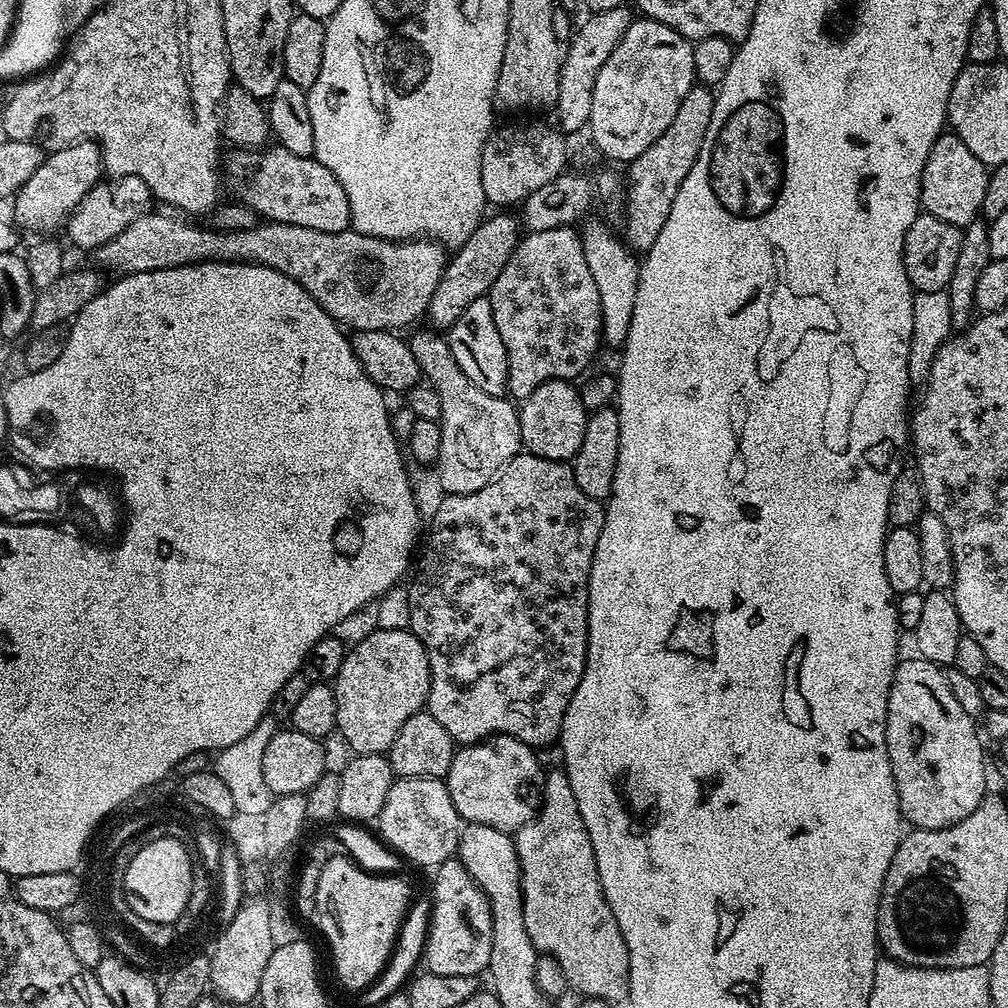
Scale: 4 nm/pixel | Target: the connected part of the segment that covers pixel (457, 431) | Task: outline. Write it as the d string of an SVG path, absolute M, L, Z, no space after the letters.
M435 331L416 332L407 337L410 350L420 367L421 377L438 394L440 403L440 419L442 430L442 450L438 454L434 468L440 471L440 484L447 495L470 494L474 490L482 490L500 471L522 452L522 434L520 433L520 417L518 408L511 399L504 396L486 394L479 386L474 386L466 374L462 374L462 366L454 362L454 354L448 349L447 339Z

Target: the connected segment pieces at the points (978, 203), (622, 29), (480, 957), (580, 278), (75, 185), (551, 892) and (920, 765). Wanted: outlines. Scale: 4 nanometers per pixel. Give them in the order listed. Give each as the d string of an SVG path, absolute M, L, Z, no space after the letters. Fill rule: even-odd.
M942 134L934 142L926 158L920 179L920 206L934 218L957 226L967 226L977 219L986 195L989 169L955 134Z
M625 6L591 13L587 17L589 20L584 20L581 24L579 21L578 27L572 33L572 39L567 41L561 62L557 100L554 105L557 120L555 123L565 133L588 128L590 106L594 106L594 82L598 78L598 70L602 70L606 58L614 54L618 42L631 26L634 19L634 12L631 11L633 12L631 7Z
M458 858L439 865L434 875L436 881L432 884L432 894L430 894L432 912L427 944L422 957L423 963L427 971L434 974L479 977L490 962L492 945L490 902Z
M575 227L528 232L517 243L514 254L510 254L510 262L502 266L502 274L498 274L487 297L494 310L494 326L498 326L502 346L506 346L507 395L513 401L523 402L538 390L538 386L551 380L572 382L577 379L575 376L583 377L584 367L602 348L602 302L594 278L590 278L586 254L582 254L580 232Z
M80 140L77 144L68 144L65 148L49 151L41 165L38 166L38 170L30 176L30 180L26 181L15 193L16 205L12 208L13 214L11 213L15 223L21 229L24 227L28 232L36 232L32 234L56 234L59 228L61 231L67 225L68 217L82 202L82 198L86 198L88 191L96 184L101 183L103 172L104 159L100 153L100 145L94 140Z
M557 770L543 777L542 803L532 821L516 831L514 839L518 858L522 862L526 861L520 874L520 885L524 891L526 934L530 934L530 942L537 953L555 956L558 966L562 966L562 974L566 974L568 986L577 988L583 997L623 1001L628 995L626 942L622 938L622 930L618 930L618 922L614 922L614 914L608 911L608 903L602 894L600 879L594 870L594 854L588 843L582 814L578 814L578 802L574 802L574 790L570 790L567 772ZM563 852L564 865L560 865L559 856ZM563 908L564 913L559 916L556 912Z
M901 659L894 670L886 714L886 746L892 754L892 773L900 799L901 817L907 823L909 820L912 828L938 830L962 822L962 818L974 814L984 800L984 748L980 745L982 738L977 727L975 730L972 726L973 717L958 706L958 698L954 698L954 690L950 690L945 669L926 659L915 659Z

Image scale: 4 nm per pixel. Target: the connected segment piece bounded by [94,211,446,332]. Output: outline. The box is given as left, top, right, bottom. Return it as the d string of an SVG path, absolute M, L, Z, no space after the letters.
M148 212L137 215L134 222L130 222L130 226L126 226L126 230L122 230L122 234L118 234L118 238L114 238L110 242L106 242L101 248L95 249L94 256L101 269L116 272L120 276L129 276L135 272L149 272L150 270L162 270L163 268L177 268L183 264L201 264L203 260L245 260L248 264L261 264L262 266L270 266L274 270L278 270L294 278L294 282L298 282L298 286L302 286L310 294L310 298L314 298L314 302L318 302L318 306L322 306L322 310L326 310L326 314L330 314L336 320L336 323L348 330L356 332L369 332L370 330L404 330L407 324L412 324L416 319L423 317L427 313L430 306L430 298L434 298L434 290L438 290L438 282L444 273L446 263L446 249L444 245L437 244L434 240L383 240L377 236L367 236L355 230L347 232L323 232L322 230L310 230L306 226L290 226L289 224L273 224L271 222L260 222L252 229L242 229L237 232L216 231L209 226L199 228L196 224L183 224L176 216L163 216L160 212Z

